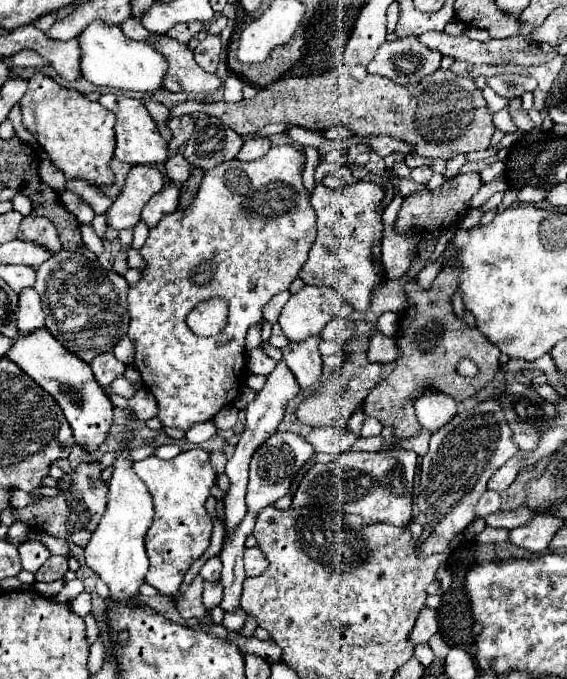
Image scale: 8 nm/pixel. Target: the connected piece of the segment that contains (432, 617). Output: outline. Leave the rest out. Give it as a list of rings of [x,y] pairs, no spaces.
[[[424,607],[416,619],[416,625],[410,633],[410,641],[414,645],[418,643],[428,643],[428,639],[438,631],[438,619],[436,619],[436,609]]]

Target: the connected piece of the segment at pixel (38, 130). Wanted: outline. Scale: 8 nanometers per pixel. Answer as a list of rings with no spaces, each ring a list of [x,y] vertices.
[[[44,73],[28,79],[28,91],[20,101],[22,123],[46,149],[50,161],[64,171],[66,179],[82,177],[94,185],[110,185],[114,181],[108,163],[114,155],[116,117],[100,103],[92,103],[84,93],[58,85]]]

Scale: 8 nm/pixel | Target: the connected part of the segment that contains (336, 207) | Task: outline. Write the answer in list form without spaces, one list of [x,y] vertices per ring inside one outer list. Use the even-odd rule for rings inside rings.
[[[356,181],[342,191],[334,191],[322,183],[316,185],[312,207],[318,217],[318,235],[310,249],[310,257],[304,263],[300,277],[306,285],[330,285],[334,287],[356,311],[366,313],[372,303],[374,291],[384,281],[384,265],[374,267],[374,247],[382,245],[384,223],[382,203],[384,191],[372,181]]]

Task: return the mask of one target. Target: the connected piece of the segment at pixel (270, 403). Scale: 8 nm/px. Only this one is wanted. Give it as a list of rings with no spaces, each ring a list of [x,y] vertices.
[[[280,359],[276,363],[276,369],[268,375],[268,381],[264,385],[264,389],[256,395],[256,399],[252,403],[248,403],[246,407],[246,431],[242,433],[242,439],[240,443],[236,445],[236,451],[234,455],[228,459],[226,463],[226,475],[230,477],[230,489],[226,493],[226,499],[224,499],[224,517],[226,517],[226,533],[230,533],[244,517],[246,513],[246,505],[244,505],[244,495],[246,495],[246,483],[248,483],[248,463],[254,455],[254,451],[270,437],[276,433],[282,417],[284,417],[284,411],[286,411],[286,405],[298,395],[300,387],[292,375],[292,371],[288,369],[288,365],[284,363],[284,359]]]

